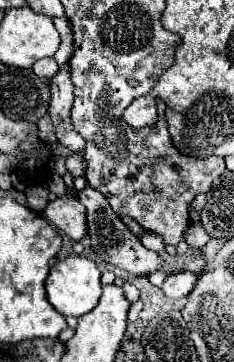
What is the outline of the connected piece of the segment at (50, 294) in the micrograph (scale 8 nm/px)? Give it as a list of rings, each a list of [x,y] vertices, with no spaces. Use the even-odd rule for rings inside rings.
[[[69,255],[65,259],[59,259],[53,263],[51,273],[45,281],[45,289],[47,289],[47,299],[53,303],[53,307],[61,313],[61,315],[73,315],[73,317],[81,317],[85,313],[89,313],[99,297],[101,297],[101,271],[97,269],[97,265],[83,257],[83,255]]]

